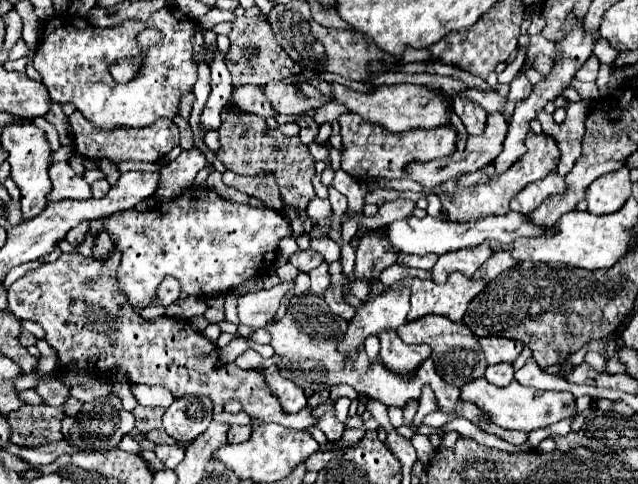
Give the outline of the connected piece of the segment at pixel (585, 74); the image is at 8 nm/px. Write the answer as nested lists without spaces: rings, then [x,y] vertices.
[[[592,54],[592,56],[582,64],[582,68],[578,70],[576,78],[578,78],[578,80],[584,80],[584,82],[594,82],[596,76],[598,76],[598,68],[600,68],[600,60]]]

